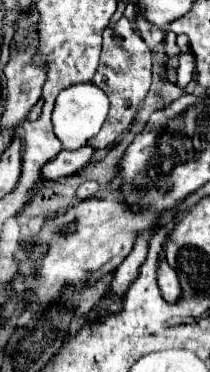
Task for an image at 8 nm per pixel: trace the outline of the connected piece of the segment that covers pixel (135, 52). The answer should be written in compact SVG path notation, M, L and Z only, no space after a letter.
M121 17L113 27L107 27L103 33L103 47L101 47L101 61L97 67L97 73L93 77L93 83L101 87L101 91L109 97L109 115L101 127L101 131L87 141L93 149L109 149L115 145L121 137L121 133L133 123L139 103L145 99L151 87L151 65L153 65L153 53L143 43L139 33L133 29L131 21L127 17Z

